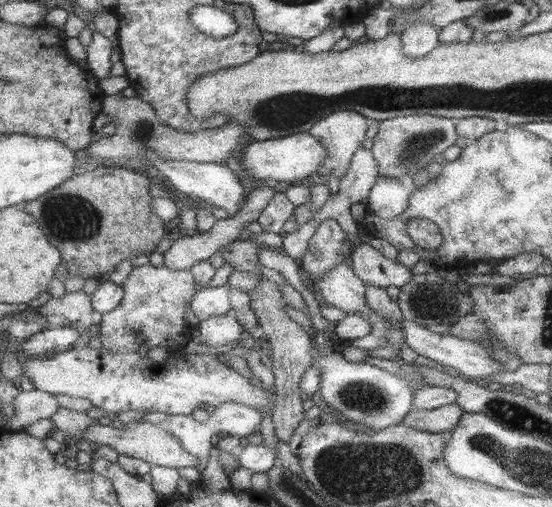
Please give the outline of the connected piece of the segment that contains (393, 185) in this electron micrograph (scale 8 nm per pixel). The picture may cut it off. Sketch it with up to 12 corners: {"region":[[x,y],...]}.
{"region":[[380,177],[367,211],[388,221],[410,207],[397,179]]}

